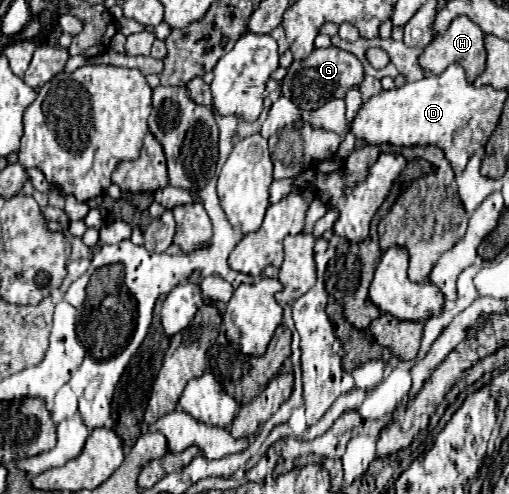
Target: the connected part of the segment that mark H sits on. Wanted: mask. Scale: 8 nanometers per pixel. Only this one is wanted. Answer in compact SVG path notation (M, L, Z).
M458 16L452 20L452 24L438 36L434 36L434 40L424 48L424 52L418 58L422 70L432 72L432 74L440 74L444 72L444 68L448 68L448 64L460 64L466 70L466 78L468 82L474 82L476 76L484 70L486 64L486 48L484 48L484 32L466 16Z

